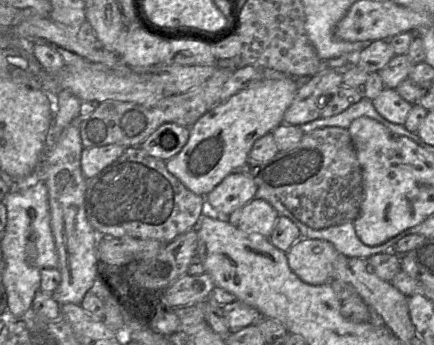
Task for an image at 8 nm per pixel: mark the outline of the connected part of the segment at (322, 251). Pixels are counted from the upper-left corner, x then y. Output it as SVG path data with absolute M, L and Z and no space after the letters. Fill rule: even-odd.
M301 234L286 252L293 273L309 285L323 285L332 280L333 263L339 252L328 241L306 239Z

